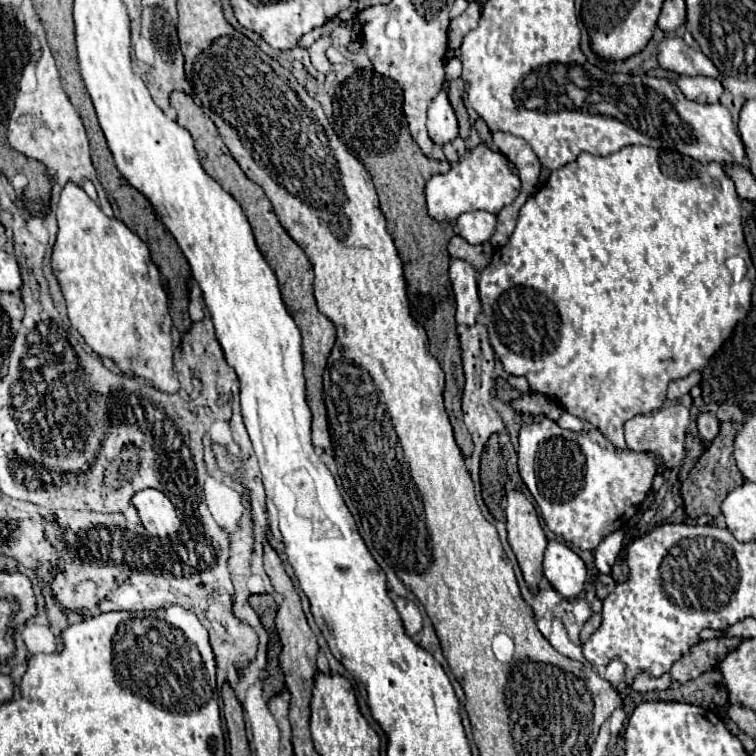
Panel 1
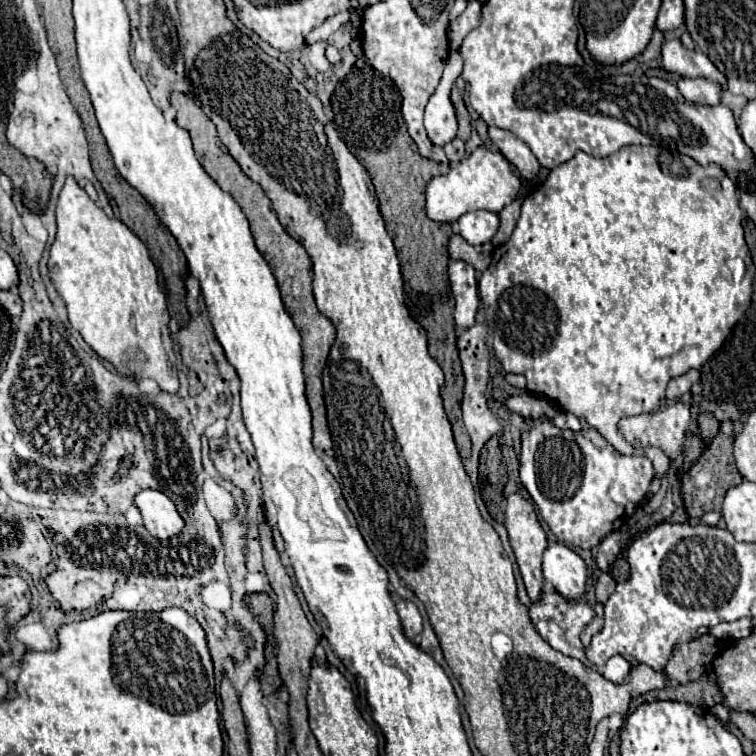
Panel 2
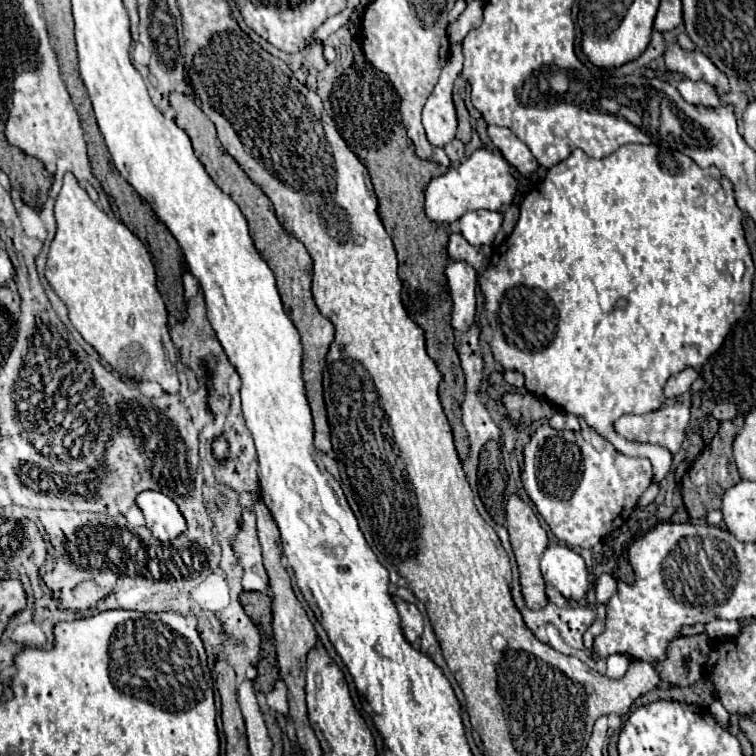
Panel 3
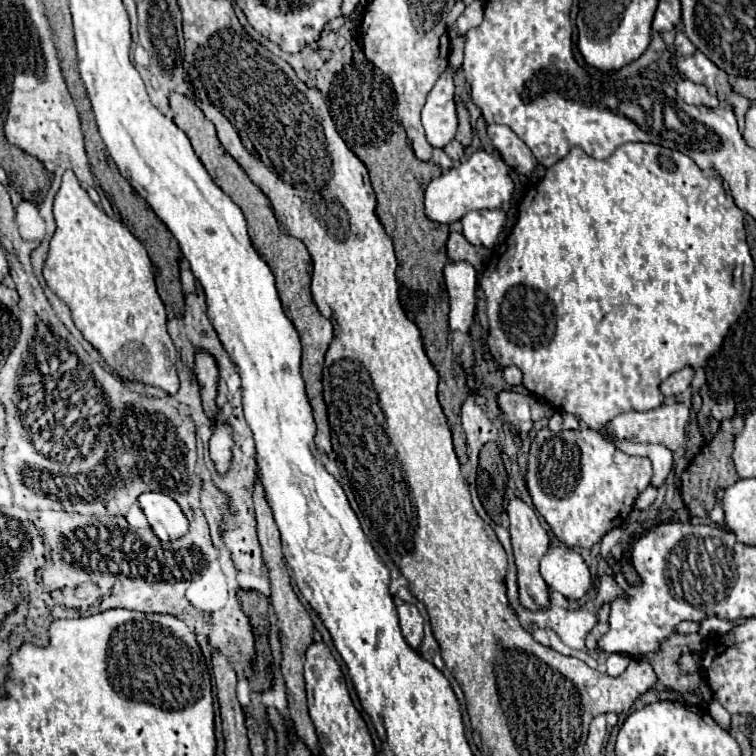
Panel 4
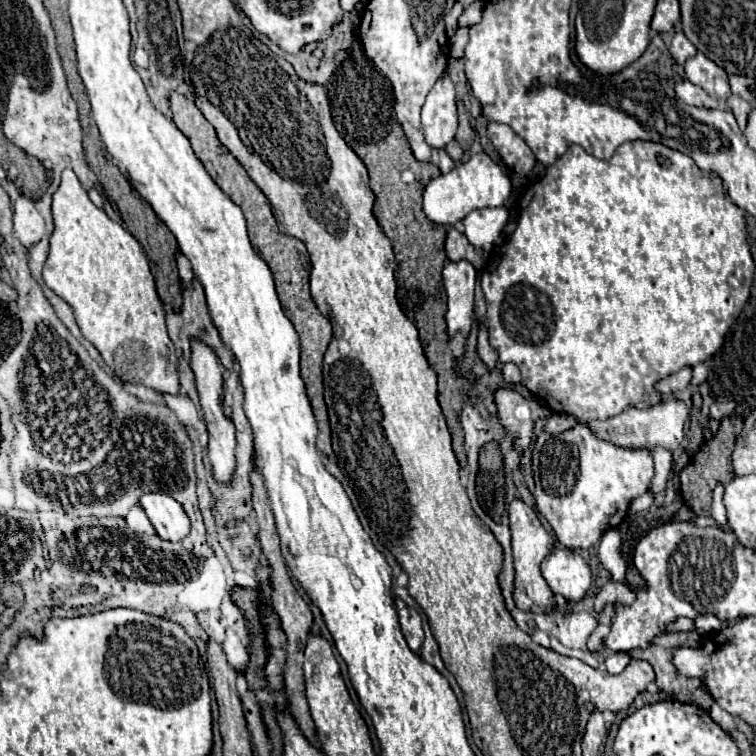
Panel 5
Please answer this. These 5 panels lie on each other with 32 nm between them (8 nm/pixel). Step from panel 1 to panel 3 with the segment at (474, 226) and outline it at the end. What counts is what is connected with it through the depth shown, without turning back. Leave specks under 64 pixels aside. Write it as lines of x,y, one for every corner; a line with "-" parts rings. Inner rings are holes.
474,210
466,212
460,222
460,234
472,244
472,246
492,246
494,238
502,226
502,212
492,210

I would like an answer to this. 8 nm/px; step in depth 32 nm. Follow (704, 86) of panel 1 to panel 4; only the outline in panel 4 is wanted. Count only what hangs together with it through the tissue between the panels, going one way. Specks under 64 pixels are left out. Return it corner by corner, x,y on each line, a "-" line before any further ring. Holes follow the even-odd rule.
682,80
676,84
676,92
678,96
686,102
686,104
694,104
694,106
706,106
706,108
718,108
718,98
716,96
710,96
710,92
700,86
700,84
694,84
690,80

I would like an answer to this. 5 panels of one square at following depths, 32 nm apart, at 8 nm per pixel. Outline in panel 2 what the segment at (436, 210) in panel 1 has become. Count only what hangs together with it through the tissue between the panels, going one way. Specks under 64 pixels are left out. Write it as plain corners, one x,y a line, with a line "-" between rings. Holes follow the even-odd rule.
478,146
458,166
450,168
446,176
436,176
426,186
426,214
436,222
456,222
470,210
500,212
508,206
520,190
520,180
510,172
510,162
500,152
490,152

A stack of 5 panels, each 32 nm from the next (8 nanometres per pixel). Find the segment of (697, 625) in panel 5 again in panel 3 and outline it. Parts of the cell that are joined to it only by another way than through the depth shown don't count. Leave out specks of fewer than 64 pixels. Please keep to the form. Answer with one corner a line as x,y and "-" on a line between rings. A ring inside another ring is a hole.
712,620
708,624
704,624
704,634
710,638
726,638
726,636
736,636
742,628
740,620

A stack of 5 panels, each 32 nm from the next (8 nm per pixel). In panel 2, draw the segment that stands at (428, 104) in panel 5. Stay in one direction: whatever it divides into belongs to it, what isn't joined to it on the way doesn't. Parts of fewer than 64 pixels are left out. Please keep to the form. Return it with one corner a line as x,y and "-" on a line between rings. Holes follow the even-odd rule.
458,50
450,52
446,68
442,72
436,92
430,96
424,110
424,128
434,146
444,146
456,138
456,114
450,102
450,90
454,80
462,74
462,56

